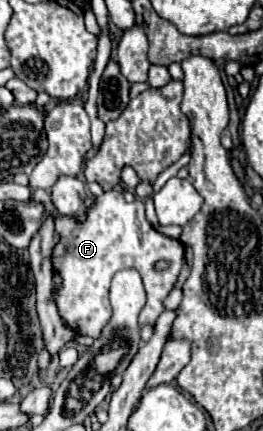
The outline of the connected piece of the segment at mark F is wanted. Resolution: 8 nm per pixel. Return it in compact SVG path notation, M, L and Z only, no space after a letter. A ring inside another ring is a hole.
M108 190L94 198L84 220L78 220L76 216L56 216L54 226L60 240L52 250L52 268L62 278L56 304L62 320L76 334L92 338L100 336L100 330L110 320L110 282L114 274L124 268L136 268L144 278L148 300L140 312L140 326L154 324L158 320L164 312L164 300L174 288L184 266L184 246L180 240L168 238L150 226L144 216L144 202L134 200L128 204L122 192ZM160 260L166 260L168 268L156 268Z

